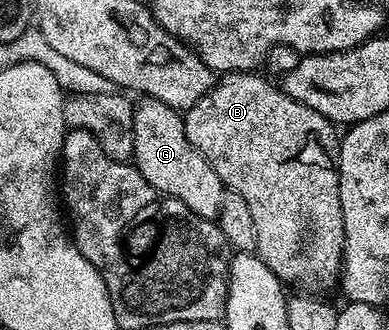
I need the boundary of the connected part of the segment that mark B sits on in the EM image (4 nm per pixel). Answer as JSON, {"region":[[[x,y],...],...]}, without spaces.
{"region":[[[253,71],[249,72],[228,72],[225,73],[215,83],[212,90],[208,90],[208,94],[204,94],[200,98],[200,102],[196,102],[191,108],[185,109],[184,119],[186,122],[186,137],[190,145],[199,152],[206,161],[212,166],[212,170],[216,170],[216,174],[223,182],[223,185],[231,192],[238,192],[240,198],[244,198],[244,202],[248,202],[248,210],[252,214],[252,223],[256,225],[256,246],[254,252],[268,266],[268,270],[272,270],[272,274],[276,274],[276,278],[282,281],[283,285],[294,287],[294,290],[317,290],[322,294],[330,294],[330,292],[339,287],[340,277],[342,275],[342,255],[344,254],[344,246],[346,245],[346,231],[344,230],[344,214],[340,210],[340,186],[338,185],[338,145],[340,136],[335,125],[324,119],[320,114],[316,114],[316,110],[312,110],[308,106],[304,106],[300,102],[296,102],[281,87],[269,84],[271,81],[265,75],[254,76]]]}

